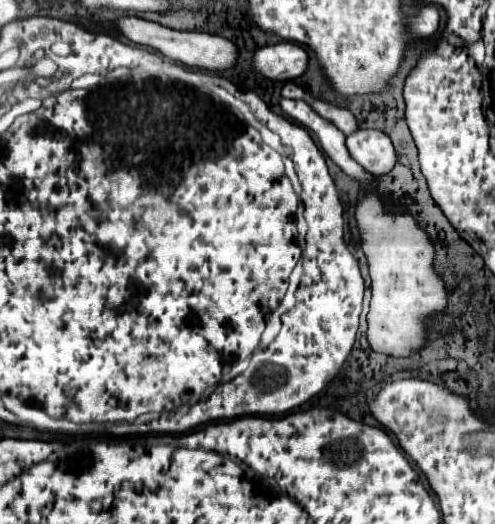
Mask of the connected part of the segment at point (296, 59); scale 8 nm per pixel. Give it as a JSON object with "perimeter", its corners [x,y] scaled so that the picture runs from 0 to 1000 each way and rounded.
{"perimeter":[[[566,78],[517,97],[513,128],[525,143],[558,155],[586,155],[622,132],[622,101],[590,78]]]}

